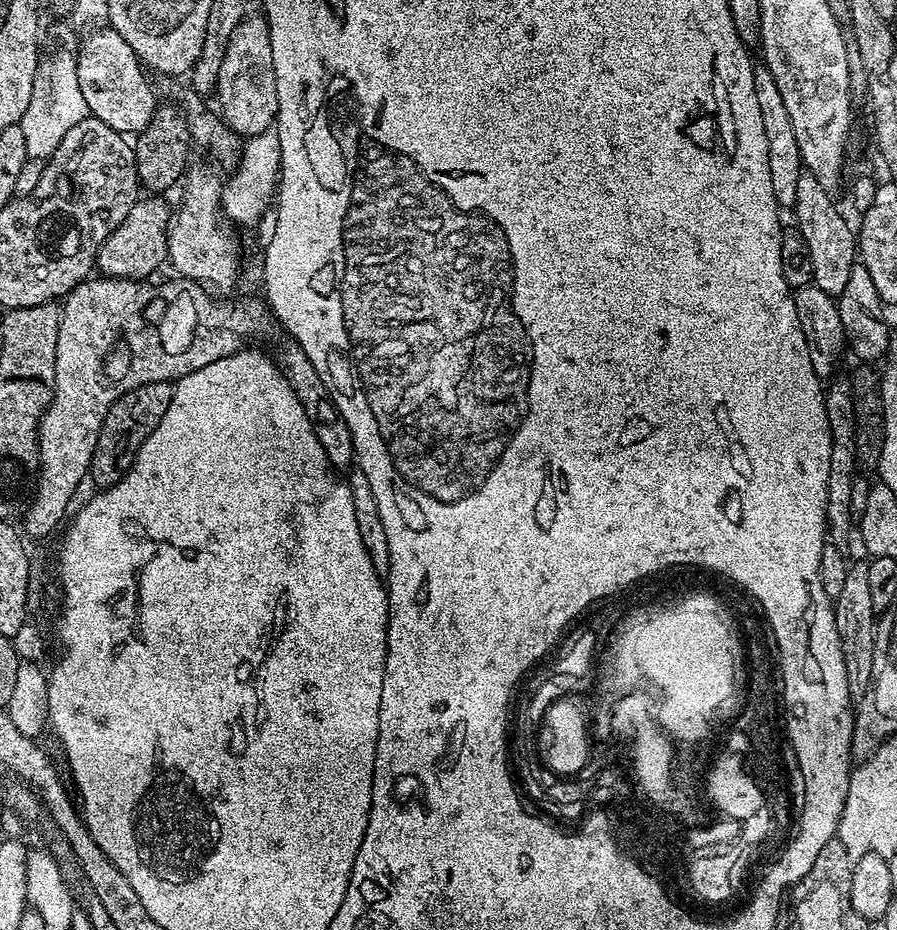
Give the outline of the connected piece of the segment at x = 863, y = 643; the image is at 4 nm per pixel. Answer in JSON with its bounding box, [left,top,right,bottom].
[834,559,878,700]

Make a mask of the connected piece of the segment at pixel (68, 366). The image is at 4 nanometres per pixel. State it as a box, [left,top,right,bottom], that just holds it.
[22,276,270,537]

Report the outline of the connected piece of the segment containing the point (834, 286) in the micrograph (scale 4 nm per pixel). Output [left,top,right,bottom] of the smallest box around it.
[794,170,858,298]

